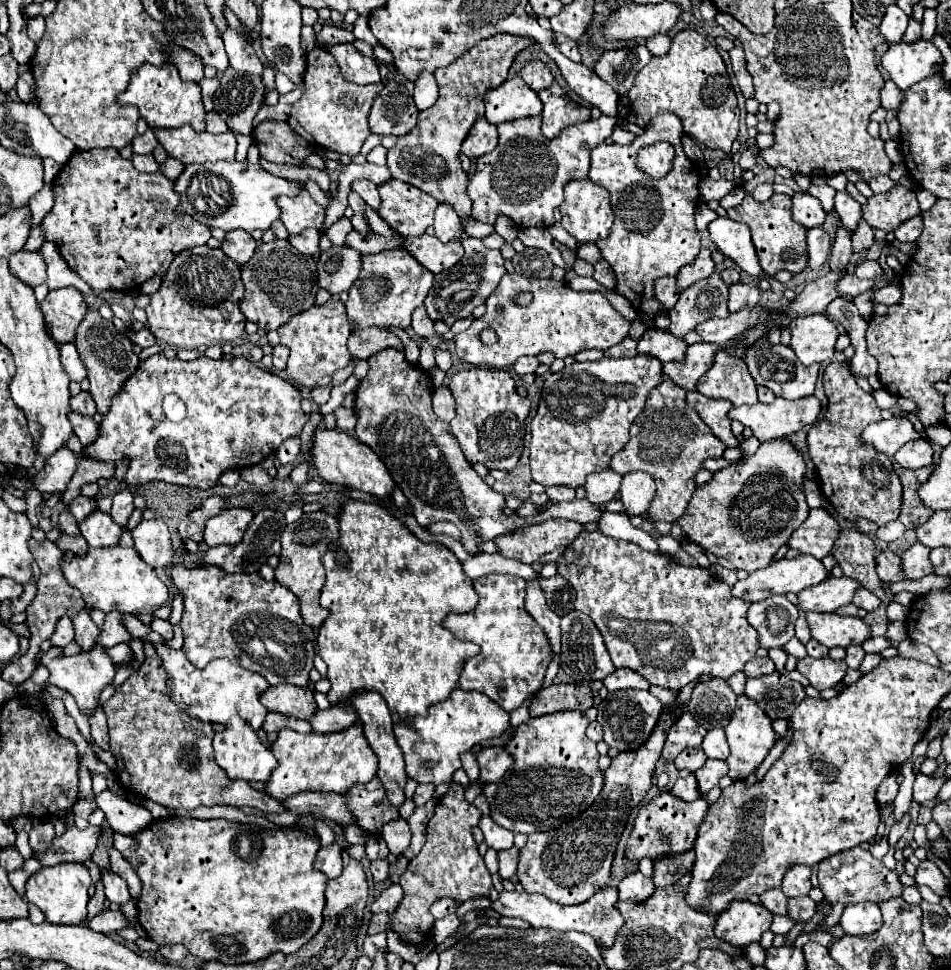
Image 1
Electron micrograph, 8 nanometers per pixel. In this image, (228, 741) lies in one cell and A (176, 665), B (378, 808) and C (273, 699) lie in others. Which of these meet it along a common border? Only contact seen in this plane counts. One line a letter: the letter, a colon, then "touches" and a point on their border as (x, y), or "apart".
A: touches (243, 721)
B: apart
C: apart

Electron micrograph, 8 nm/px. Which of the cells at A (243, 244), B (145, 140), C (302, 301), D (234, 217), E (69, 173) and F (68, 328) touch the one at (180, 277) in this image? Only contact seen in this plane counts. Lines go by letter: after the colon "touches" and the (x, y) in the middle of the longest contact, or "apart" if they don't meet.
A: touches (230, 258)
B: apart
C: touches (243, 296)
D: apart
E: touches (180, 252)
F: apart

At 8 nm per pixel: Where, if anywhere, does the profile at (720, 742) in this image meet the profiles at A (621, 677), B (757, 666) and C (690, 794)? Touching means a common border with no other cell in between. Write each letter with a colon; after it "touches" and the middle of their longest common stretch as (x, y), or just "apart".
A: apart
B: apart
C: apart

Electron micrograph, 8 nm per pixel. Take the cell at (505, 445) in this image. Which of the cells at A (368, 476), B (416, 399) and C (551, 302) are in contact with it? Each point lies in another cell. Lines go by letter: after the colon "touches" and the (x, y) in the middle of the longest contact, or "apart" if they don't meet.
A: apart
B: touches (458, 444)
C: touches (487, 366)

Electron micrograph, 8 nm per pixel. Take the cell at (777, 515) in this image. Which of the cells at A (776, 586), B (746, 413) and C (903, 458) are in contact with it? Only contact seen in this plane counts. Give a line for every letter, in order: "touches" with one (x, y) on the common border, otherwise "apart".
A: touches (762, 567)
B: touches (773, 438)
C: apart

